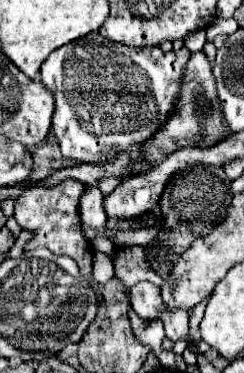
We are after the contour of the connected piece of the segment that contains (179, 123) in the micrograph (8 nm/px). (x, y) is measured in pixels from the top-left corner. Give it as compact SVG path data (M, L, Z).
M194 52L184 70L182 96L180 96L178 108L174 110L174 114L170 116L166 126L154 138L150 138L150 142L144 142L142 150L146 152L146 158L150 158L150 162L156 164L156 162L162 162L162 158L166 158L166 154L172 154L184 146L196 146L196 148L214 146L216 142L220 142L226 136L226 132L228 132L228 128L224 124L222 106L216 96L216 80L212 74L212 64L208 62L204 52Z

